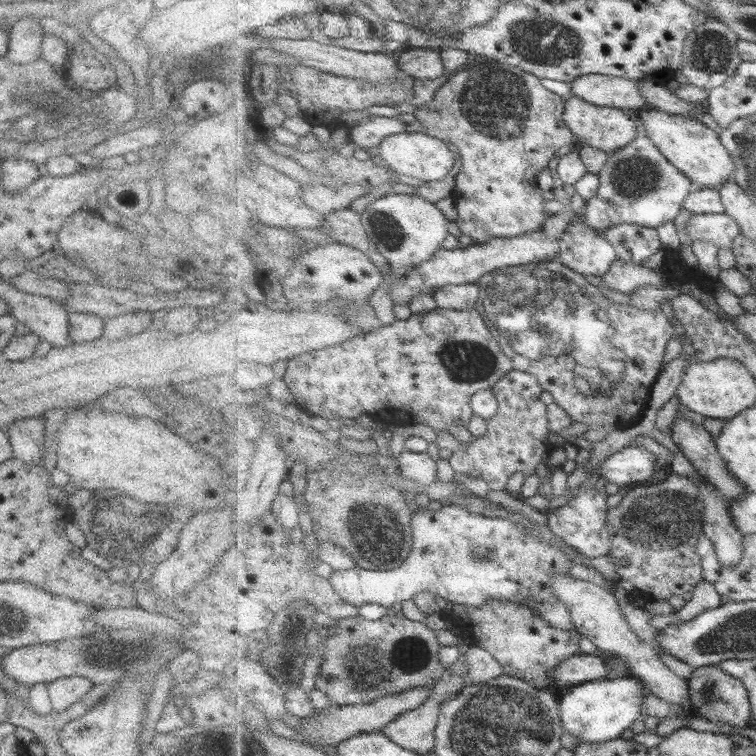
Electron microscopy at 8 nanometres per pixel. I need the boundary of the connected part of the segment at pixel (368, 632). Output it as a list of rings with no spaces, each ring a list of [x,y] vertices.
[[[386,615],[380,620],[366,620],[353,617],[335,621],[329,630],[326,655],[323,666],[316,677],[316,688],[330,696],[334,705],[374,704],[379,699],[391,695],[402,695],[416,688],[434,689],[442,678],[447,676],[449,668],[441,662],[444,644],[438,640],[440,633],[422,622],[404,619],[397,615]]]

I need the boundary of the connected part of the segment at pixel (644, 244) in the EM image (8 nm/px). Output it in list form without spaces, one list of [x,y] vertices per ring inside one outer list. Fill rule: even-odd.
[[[620,224],[616,227],[612,226],[604,234],[626,262],[642,264],[660,250],[665,250],[658,230],[641,225]]]

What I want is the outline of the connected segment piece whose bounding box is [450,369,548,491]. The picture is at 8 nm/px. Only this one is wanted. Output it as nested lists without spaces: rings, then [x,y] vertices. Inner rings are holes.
[[[514,369],[493,390],[500,401],[500,410],[492,420],[488,420],[488,434],[474,436],[475,442],[470,445],[463,443],[466,446],[464,451],[454,449],[450,463],[457,478],[471,482],[475,477],[481,477],[486,480],[491,490],[506,491],[512,476],[518,473],[541,473],[546,469],[542,456],[538,456],[538,446],[546,444],[548,448],[548,434],[542,438],[538,436],[538,420],[548,420],[548,404],[538,398],[544,394],[544,386],[538,376],[529,372]]]

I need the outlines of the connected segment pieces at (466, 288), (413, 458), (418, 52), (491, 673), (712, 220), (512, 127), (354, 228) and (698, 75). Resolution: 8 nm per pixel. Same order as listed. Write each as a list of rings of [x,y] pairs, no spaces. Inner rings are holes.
[[[476,283],[437,288],[434,296],[442,309],[470,310],[480,301],[482,288]]]
[[[404,450],[398,457],[402,473],[416,484],[429,488],[438,481],[438,461],[427,454]]]
[[[416,47],[404,52],[398,61],[404,72],[418,79],[433,79],[449,75],[441,52],[434,51],[432,48]]]
[[[473,643],[463,658],[469,667],[469,676],[476,681],[476,684],[505,675],[503,664],[492,655],[492,652],[481,648],[476,643]]]
[[[727,213],[698,214],[687,224],[688,235],[692,238],[706,238],[724,248],[734,248],[734,240],[741,235],[738,222]]]
[[[485,60],[450,75],[447,83],[436,92],[433,101],[414,110],[413,114],[422,123],[424,133],[450,141],[458,147],[463,157],[452,195],[459,213],[454,226],[458,233],[471,237],[474,244],[496,238],[515,239],[543,231],[549,218],[556,216],[546,210],[548,201],[539,186],[539,175],[546,167],[556,165],[560,148],[574,148],[577,136],[566,123],[567,101],[546,88],[541,77],[506,62]]]
[[[350,209],[340,210],[326,215],[325,222],[324,225],[328,227],[329,235],[333,241],[360,249],[368,254],[380,268],[387,268],[391,273],[393,272],[392,264],[380,252],[378,243],[369,236],[363,222],[363,216],[358,216],[356,212],[352,212]]]
[[[710,18],[706,24],[698,27],[686,39],[686,55],[681,71],[694,86],[704,90],[712,90],[724,86],[731,76],[734,76],[745,61],[740,52],[741,38],[728,24]]]

